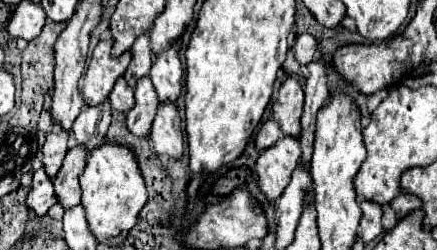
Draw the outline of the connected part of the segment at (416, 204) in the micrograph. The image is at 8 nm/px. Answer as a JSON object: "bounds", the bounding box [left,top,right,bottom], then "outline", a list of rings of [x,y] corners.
{"bounds":[389,193,421,217],"outline":[[[401,193],[401,195],[397,195],[397,197],[389,203],[389,207],[391,207],[395,213],[399,213],[399,217],[403,217],[403,215],[419,209],[419,207],[421,207],[421,199],[417,199],[415,195],[409,195],[409,193]]]}

